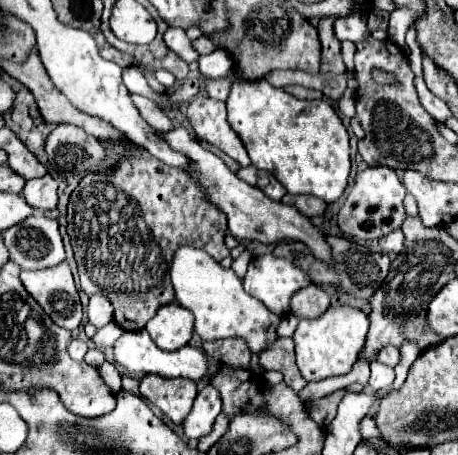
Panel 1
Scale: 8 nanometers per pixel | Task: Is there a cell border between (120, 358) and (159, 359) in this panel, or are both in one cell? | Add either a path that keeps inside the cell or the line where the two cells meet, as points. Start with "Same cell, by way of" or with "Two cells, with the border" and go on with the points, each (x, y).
Same cell, by way of (133, 359)

